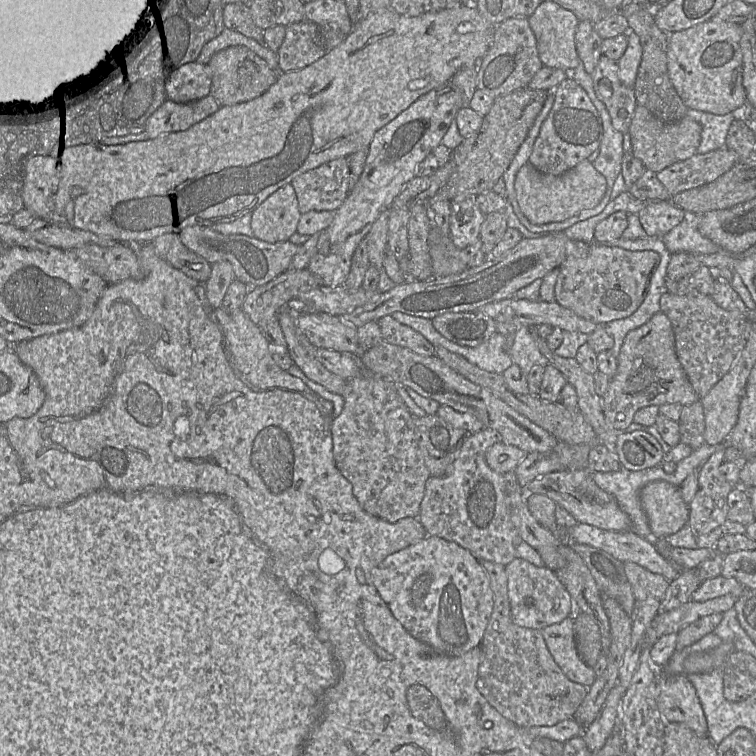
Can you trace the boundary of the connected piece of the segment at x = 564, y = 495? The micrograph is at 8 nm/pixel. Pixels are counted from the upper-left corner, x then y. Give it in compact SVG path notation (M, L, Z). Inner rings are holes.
M563 470L544 474L523 486L524 495L543 494L568 511L578 523L589 524L608 531L631 530L629 516L619 507L616 499L594 482L587 470Z

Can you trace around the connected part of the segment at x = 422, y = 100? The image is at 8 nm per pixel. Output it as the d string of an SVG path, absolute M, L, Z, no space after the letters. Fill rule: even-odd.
M450 81L421 95L407 109L402 111L388 124L380 128L369 144L369 152L361 175L354 180L353 186L342 203L334 211L332 223L327 227L330 249L326 254L317 254L309 262L307 269L322 280L328 287L342 286L346 281L355 249L370 231L381 212L388 210L395 197L415 175L417 165L438 146L449 129L458 110L466 104L462 91Z

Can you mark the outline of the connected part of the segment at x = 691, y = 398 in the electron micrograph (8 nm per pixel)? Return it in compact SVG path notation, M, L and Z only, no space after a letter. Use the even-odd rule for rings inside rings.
M662 311L657 312L642 326L628 332L617 358L616 373L610 379L608 389L601 400L607 423L618 431L625 430L633 422L635 413L643 407L672 403L686 406L700 400L679 362L673 327Z

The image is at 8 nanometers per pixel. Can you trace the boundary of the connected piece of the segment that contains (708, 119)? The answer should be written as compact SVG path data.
M688 108L686 116L698 122L702 127L701 141L697 149L699 154L726 146L729 127L736 118L731 112L725 115L716 115L691 108Z

